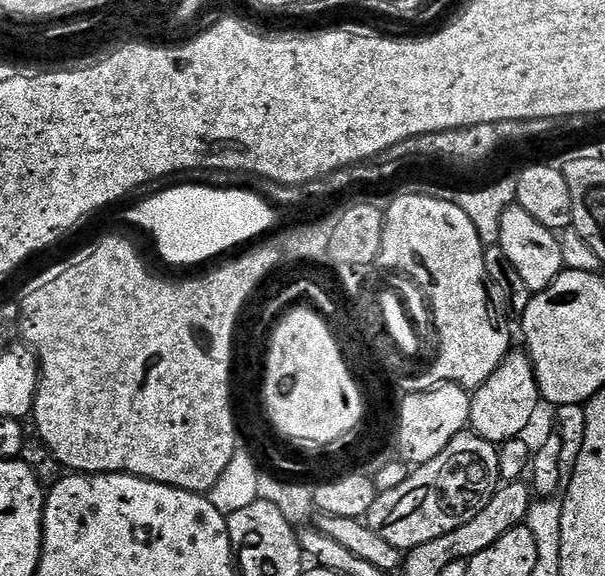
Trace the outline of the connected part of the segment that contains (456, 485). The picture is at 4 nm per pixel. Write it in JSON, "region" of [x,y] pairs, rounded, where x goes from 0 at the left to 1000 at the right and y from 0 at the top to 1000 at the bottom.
{"region":[[[777,745],[767,748],[716,800],[688,809],[678,828],[656,849],[621,858],[620,873],[603,896],[603,906],[613,913],[643,946],[656,946],[656,953],[668,960],[681,957],[689,946],[709,946],[709,939],[722,939],[722,932],[736,932],[736,925],[749,925],[749,918],[762,918],[774,905],[782,905],[795,884],[815,870],[815,863],[825,852],[828,830],[825,821],[825,783],[820,771],[802,766],[793,755],[787,755]]]}

